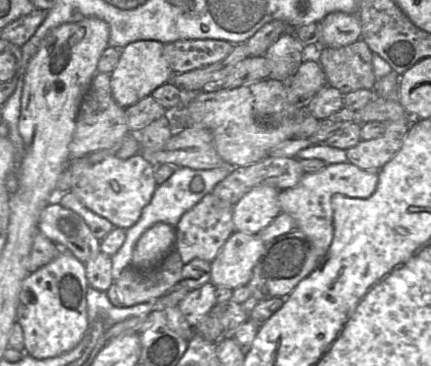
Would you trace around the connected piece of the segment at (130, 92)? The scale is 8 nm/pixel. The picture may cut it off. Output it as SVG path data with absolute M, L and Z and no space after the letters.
M154 40L132 42L121 49L120 58L110 74L112 96L116 103L126 109L168 82L174 74L163 55L164 44Z

